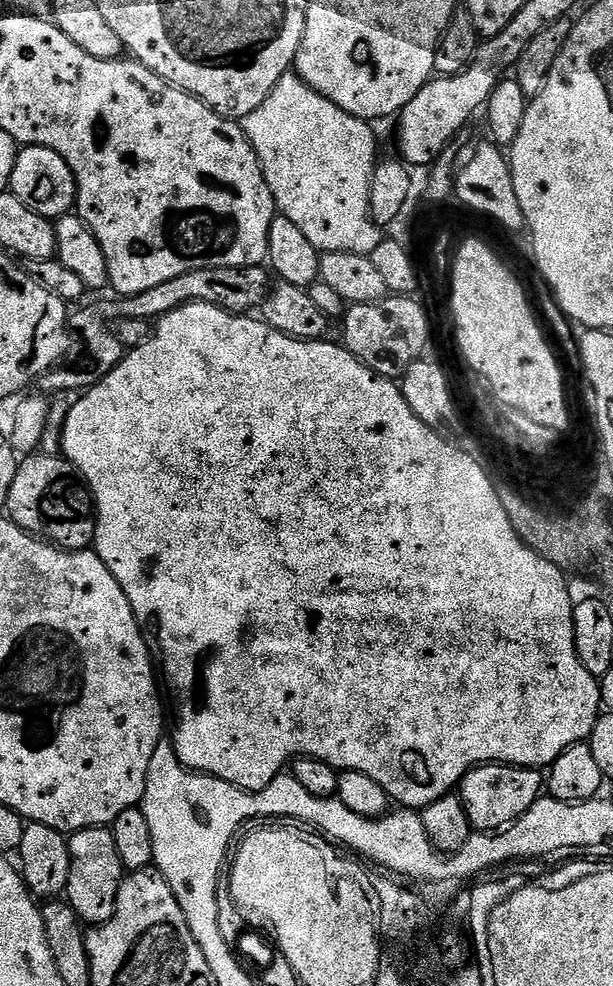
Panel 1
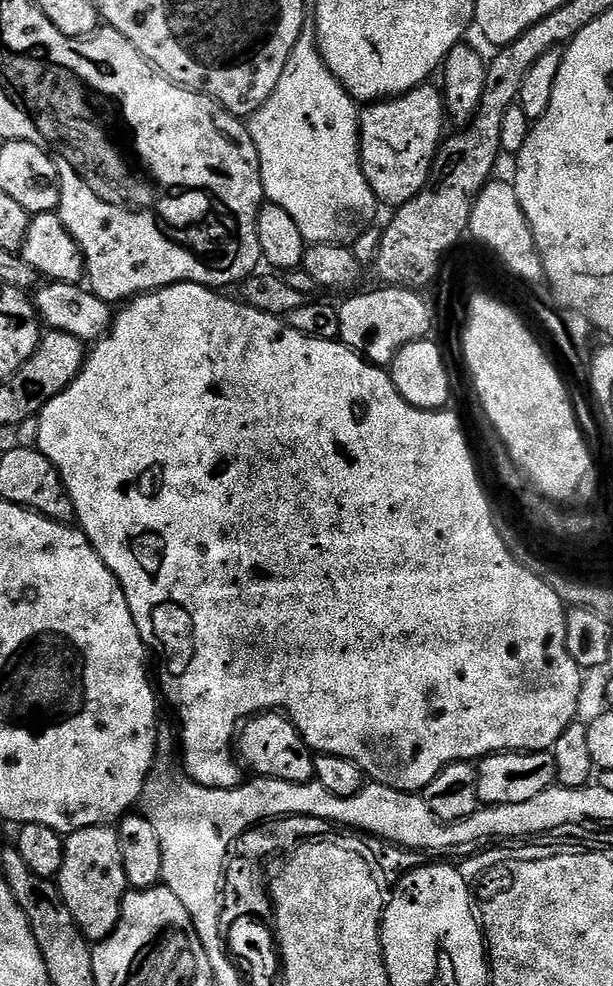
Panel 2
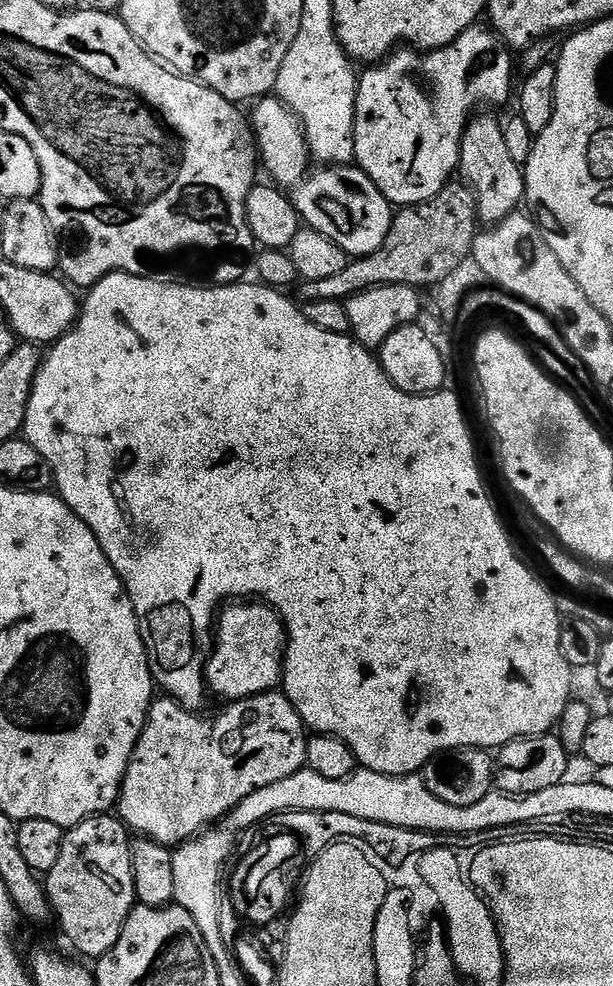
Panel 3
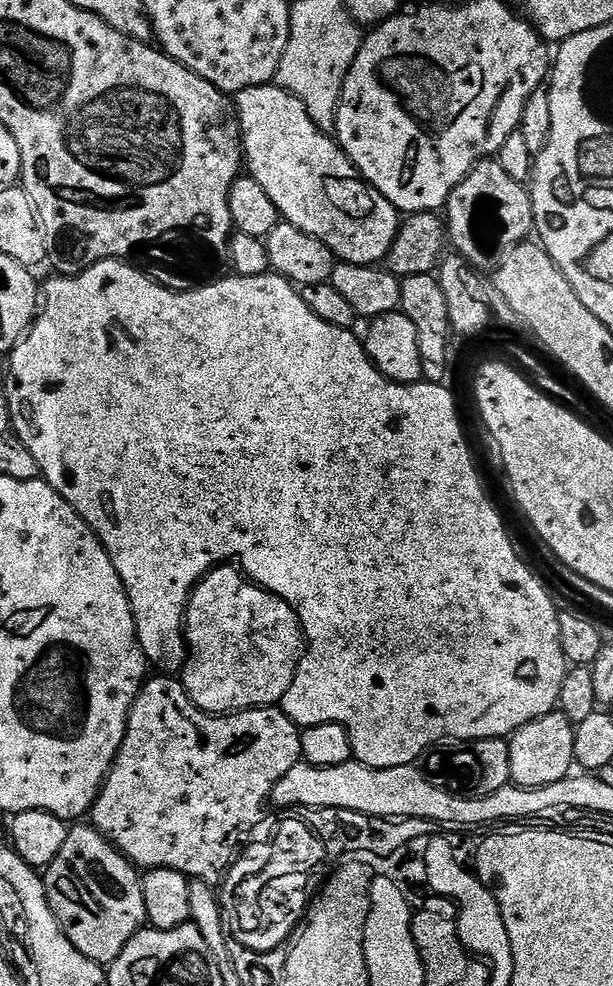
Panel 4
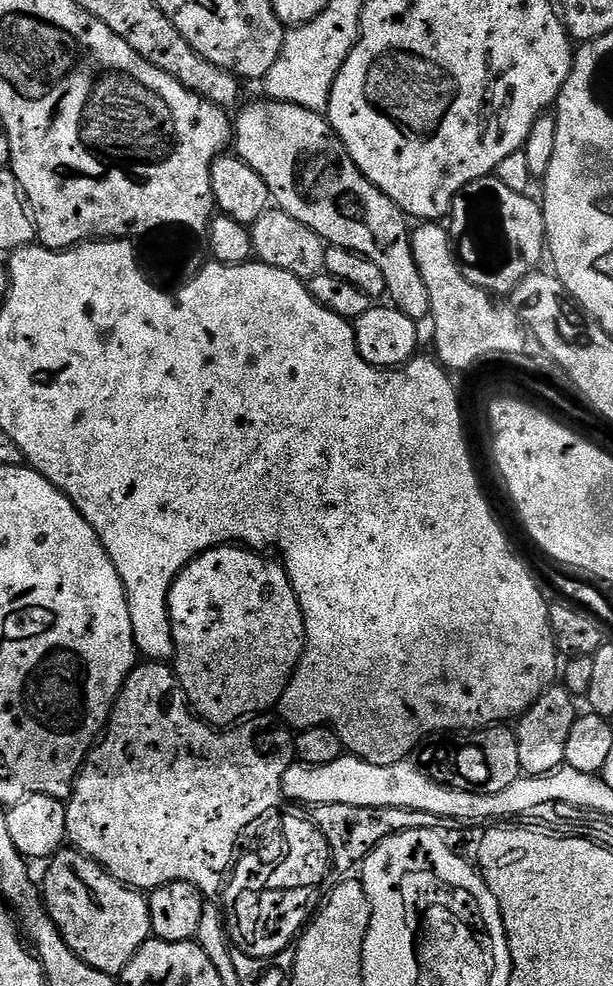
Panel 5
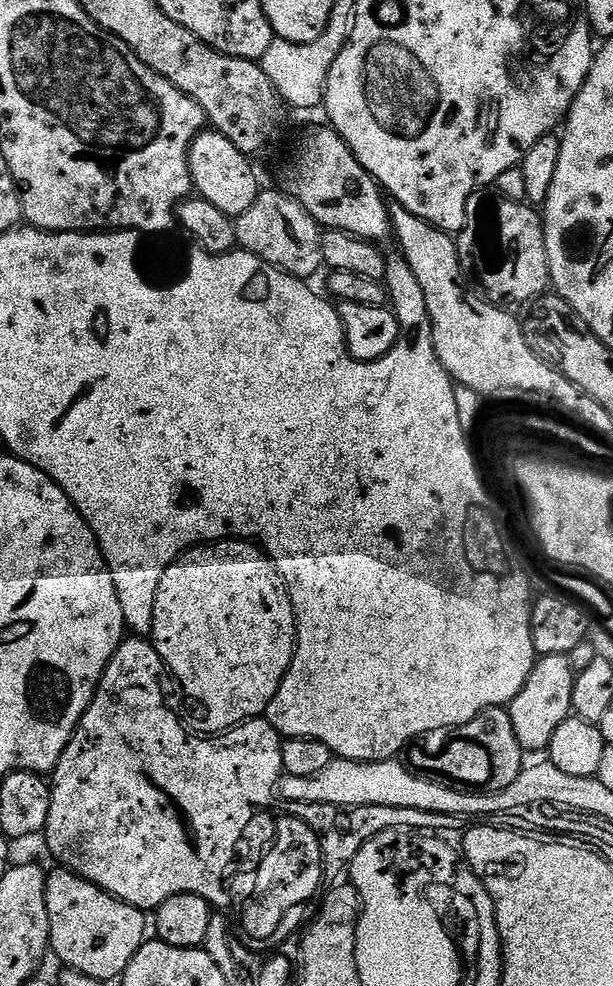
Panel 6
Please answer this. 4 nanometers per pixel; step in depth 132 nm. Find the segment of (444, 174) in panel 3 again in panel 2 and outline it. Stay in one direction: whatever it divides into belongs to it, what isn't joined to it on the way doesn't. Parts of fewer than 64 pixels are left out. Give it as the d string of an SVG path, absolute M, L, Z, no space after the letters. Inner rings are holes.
M425 82L401 96L369 103L360 113L360 165L381 205L410 202L432 177L436 151L446 136L444 93L434 85Z

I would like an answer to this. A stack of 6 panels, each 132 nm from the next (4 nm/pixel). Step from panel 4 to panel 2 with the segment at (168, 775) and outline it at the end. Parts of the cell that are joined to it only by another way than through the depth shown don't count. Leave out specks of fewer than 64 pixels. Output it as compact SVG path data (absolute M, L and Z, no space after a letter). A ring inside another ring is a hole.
M279 710L261 712L243 725L238 736L238 756L245 765L248 763L256 771L253 773L260 778L306 784L316 774L316 762L312 749L304 741L295 724Z

